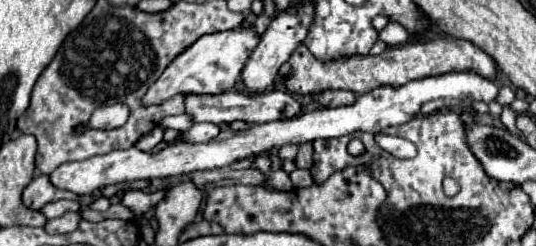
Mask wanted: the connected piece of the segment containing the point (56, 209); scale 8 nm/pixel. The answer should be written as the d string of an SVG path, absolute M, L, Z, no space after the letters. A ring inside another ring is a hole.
M62 199L62 201L52 201L52 203L44 205L44 209L40 209L40 211L42 211L42 215L46 215L48 219L54 219L54 217L60 217L60 215L64 215L64 213L70 211L70 201L66 201L66 199Z

